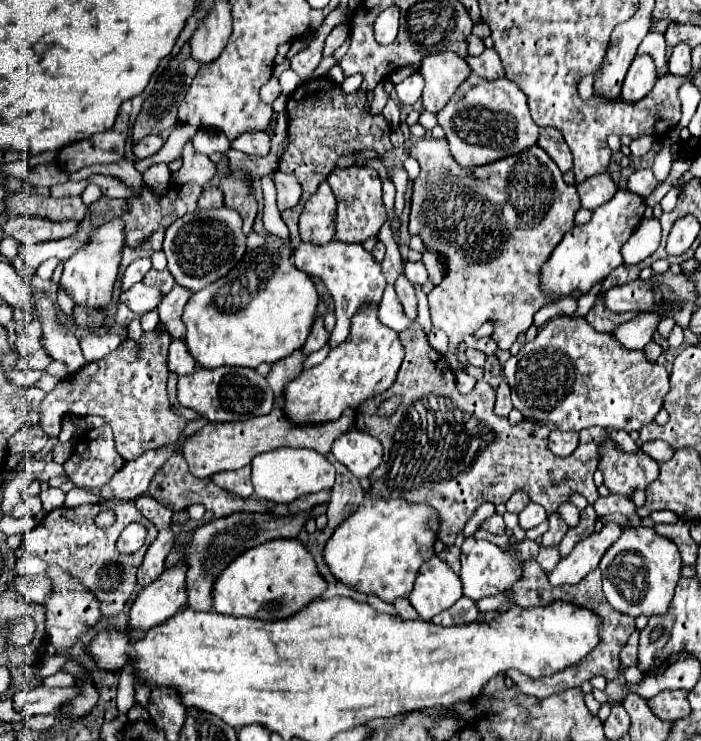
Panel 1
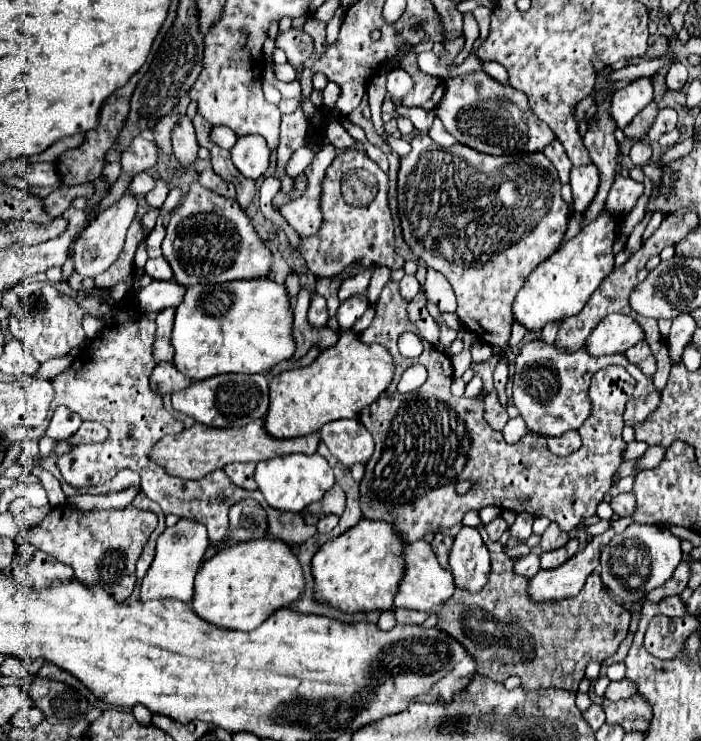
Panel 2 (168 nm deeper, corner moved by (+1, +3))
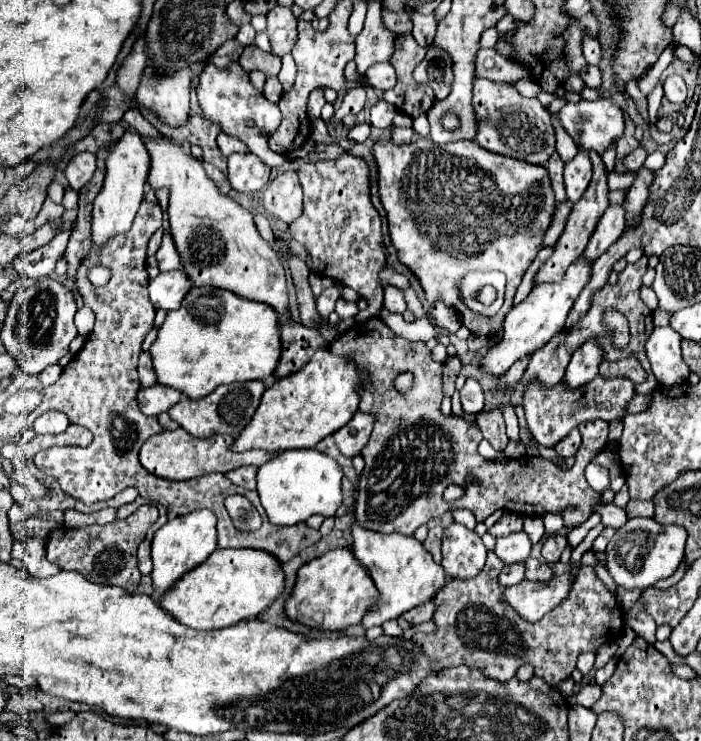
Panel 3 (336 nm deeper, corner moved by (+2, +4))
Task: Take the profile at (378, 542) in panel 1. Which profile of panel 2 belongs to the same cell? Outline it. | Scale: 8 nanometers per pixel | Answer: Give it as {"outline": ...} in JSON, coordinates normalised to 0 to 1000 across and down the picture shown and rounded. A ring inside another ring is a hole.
{"outline":[[[521,698],[512,700],[509,709],[478,727],[469,727],[449,746],[447,779],[452,811],[495,827],[558,822],[563,800],[578,779],[578,738],[581,733],[566,722],[558,706]]]}

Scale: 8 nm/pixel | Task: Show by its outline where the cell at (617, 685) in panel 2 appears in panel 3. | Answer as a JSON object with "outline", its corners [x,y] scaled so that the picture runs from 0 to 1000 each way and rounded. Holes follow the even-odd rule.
{"outline":[[[836,923],[836,926],[827,926],[827,931],[810,947],[813,950],[827,950],[833,955],[842,955],[853,945],[853,937],[856,937],[853,923]]]}

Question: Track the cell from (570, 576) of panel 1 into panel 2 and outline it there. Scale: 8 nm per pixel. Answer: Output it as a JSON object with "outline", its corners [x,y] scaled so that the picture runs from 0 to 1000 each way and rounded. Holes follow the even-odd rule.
{"outline":[[[863,717],[860,722],[846,725],[826,746],[809,754],[795,768],[772,768],[755,787],[755,800],[763,811],[797,811],[803,806],[823,803],[835,787],[835,781],[854,762],[857,741],[874,727],[874,717]]]}

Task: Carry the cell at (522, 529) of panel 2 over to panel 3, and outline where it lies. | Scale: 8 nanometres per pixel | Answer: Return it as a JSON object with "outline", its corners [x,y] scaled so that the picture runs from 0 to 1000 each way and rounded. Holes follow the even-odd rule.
{"outline":[[[733,718],[719,726],[708,726],[705,748],[719,758],[719,761],[739,761],[748,758],[756,750],[756,726],[748,718]]]}

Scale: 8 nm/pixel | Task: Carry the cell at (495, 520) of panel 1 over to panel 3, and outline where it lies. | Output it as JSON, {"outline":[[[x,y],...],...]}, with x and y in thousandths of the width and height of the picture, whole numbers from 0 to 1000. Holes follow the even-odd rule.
{"outline":[[[728,691],[728,694],[716,696],[696,718],[699,718],[702,723],[725,723],[725,721],[730,721],[730,718],[742,718],[742,715],[745,715],[745,704],[748,704],[748,699],[745,699],[742,694]]]}

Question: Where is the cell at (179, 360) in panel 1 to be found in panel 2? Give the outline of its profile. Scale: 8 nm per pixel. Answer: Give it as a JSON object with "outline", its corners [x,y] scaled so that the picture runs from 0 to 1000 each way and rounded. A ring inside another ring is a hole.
{"outline":[[[238,487],[238,490],[224,490],[218,503],[215,503],[215,520],[230,530],[250,530],[261,522],[270,522],[272,520],[272,511],[258,503],[247,487]]]}

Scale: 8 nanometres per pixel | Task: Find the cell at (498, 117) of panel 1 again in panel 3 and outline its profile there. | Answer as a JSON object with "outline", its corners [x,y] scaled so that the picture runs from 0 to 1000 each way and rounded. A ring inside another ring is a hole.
{"outline":[[[679,105],[676,148],[682,151],[679,192],[688,200],[767,224],[776,224],[790,208],[793,178],[782,148],[765,132],[748,132],[730,113],[710,113],[690,105]]]}

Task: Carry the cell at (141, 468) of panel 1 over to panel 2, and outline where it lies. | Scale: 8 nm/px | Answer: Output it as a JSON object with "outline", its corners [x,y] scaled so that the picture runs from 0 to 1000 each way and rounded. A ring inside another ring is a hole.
{"outline":[[[181,657],[167,665],[153,665],[153,668],[107,668],[98,671],[96,679],[113,687],[175,687],[184,684],[190,671],[198,665],[195,657]]]}

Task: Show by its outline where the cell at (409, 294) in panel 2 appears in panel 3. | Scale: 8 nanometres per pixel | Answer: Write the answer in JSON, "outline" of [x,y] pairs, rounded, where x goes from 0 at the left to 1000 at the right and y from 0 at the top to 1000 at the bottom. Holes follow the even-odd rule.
{"outline":[[[551,386],[548,389],[548,416],[553,421],[568,421],[573,424],[579,418],[579,408],[573,399],[573,391],[562,389],[562,386]]]}

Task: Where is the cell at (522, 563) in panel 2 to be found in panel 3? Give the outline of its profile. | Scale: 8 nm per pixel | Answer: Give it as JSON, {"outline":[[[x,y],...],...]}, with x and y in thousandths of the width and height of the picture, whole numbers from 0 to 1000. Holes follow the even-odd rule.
{"outline":[[[739,761],[739,764],[719,764],[716,775],[710,777],[710,788],[725,794],[725,791],[733,791],[739,785],[745,785],[745,761]]]}

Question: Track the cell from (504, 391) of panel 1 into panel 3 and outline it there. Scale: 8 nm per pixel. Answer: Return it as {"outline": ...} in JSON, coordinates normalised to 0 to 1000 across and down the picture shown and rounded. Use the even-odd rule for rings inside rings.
{"outline":[[[713,553],[685,556],[685,559],[679,559],[679,564],[682,564],[679,572],[682,572],[688,588],[702,599],[702,605],[719,607],[725,599],[725,588],[722,588],[722,572],[719,572]]]}

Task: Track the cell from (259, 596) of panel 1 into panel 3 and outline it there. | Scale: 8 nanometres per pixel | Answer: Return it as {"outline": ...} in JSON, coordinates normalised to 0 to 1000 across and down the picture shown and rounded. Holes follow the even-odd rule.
{"outline":[[[311,740],[282,767],[274,767],[271,772],[265,772],[262,780],[257,780],[257,785],[251,785],[237,802],[231,802],[225,812],[234,826],[248,831],[248,837],[254,837],[257,842],[262,842],[268,848],[314,850],[314,848],[331,845],[337,839],[365,834],[374,823],[379,823],[391,812],[391,807],[397,802],[402,802],[402,796],[405,796],[402,764],[397,764],[397,758],[391,758],[391,753],[385,753],[385,748],[374,748],[371,742],[317,742],[317,740]]]}

